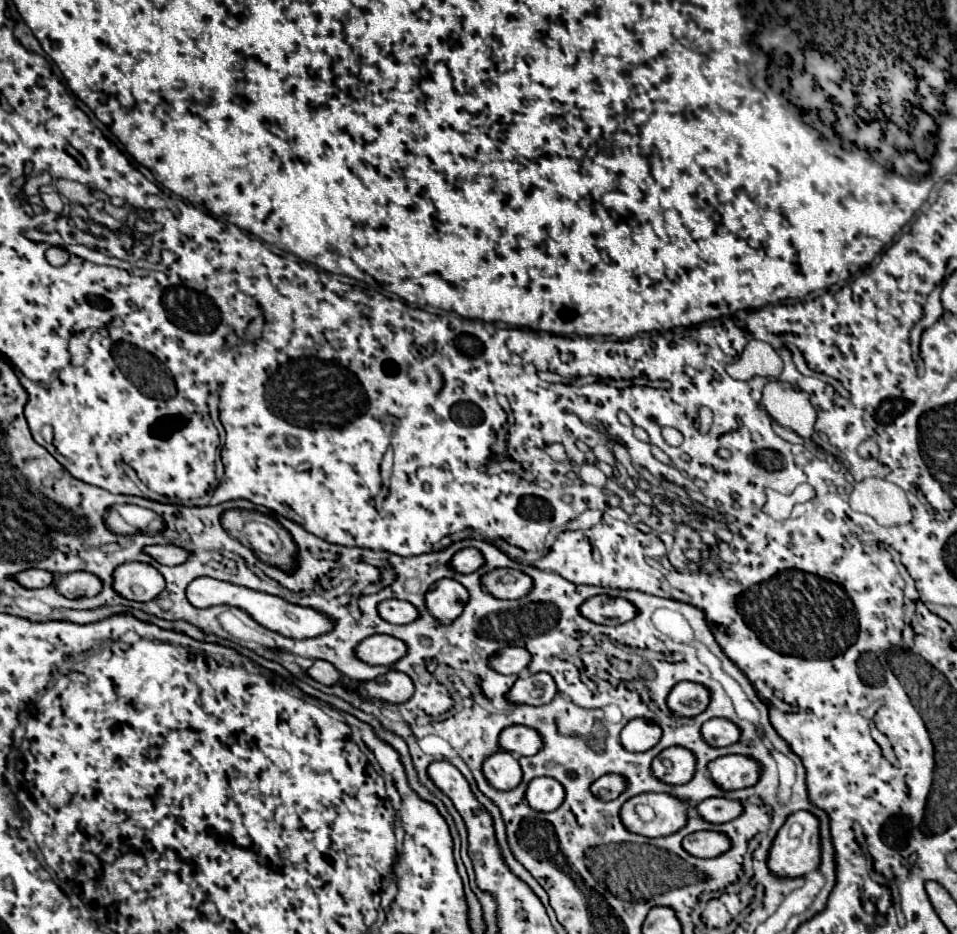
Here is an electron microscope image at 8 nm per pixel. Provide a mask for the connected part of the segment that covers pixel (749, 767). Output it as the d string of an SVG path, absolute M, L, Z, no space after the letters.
M725 755L711 761L709 773L725 791L753 787L761 777L763 765L747 755Z

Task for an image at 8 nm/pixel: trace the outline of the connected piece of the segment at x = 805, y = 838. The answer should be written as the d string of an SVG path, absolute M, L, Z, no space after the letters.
M809 811L791 813L785 825L779 829L775 843L769 851L769 867L775 875L783 877L799 877L807 875L821 865L821 837L819 837L819 819Z

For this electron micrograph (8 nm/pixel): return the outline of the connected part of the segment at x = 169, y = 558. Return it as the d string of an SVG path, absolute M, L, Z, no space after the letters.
M153 545L153 547L147 547L147 553L153 559L157 559L161 565L181 565L191 555L191 551L177 545Z

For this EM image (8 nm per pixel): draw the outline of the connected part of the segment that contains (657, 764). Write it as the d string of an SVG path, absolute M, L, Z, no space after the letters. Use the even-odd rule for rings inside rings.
M677 745L677 747L669 747L665 751L661 751L653 763L651 763L651 769L653 769L653 775L665 783L671 783L671 785L683 785L683 783L689 783L695 775L695 765L697 765L697 757ZM665 759L671 761L671 767L665 767Z

